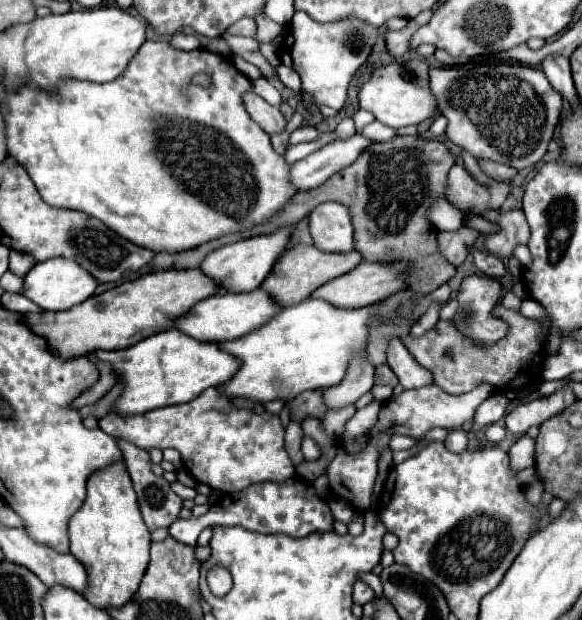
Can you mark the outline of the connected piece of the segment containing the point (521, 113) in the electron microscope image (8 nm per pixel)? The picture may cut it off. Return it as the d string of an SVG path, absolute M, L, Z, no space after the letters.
M500 64L490 70L478 72L464 72L462 68L432 68L430 70L430 86L432 92L438 96L440 112L448 118L446 136L462 146L476 158L502 158L502 164L514 166L518 170L538 164L546 150L548 142L552 140L554 128L560 122L562 110L562 96L552 88L540 68L530 68L524 64Z

